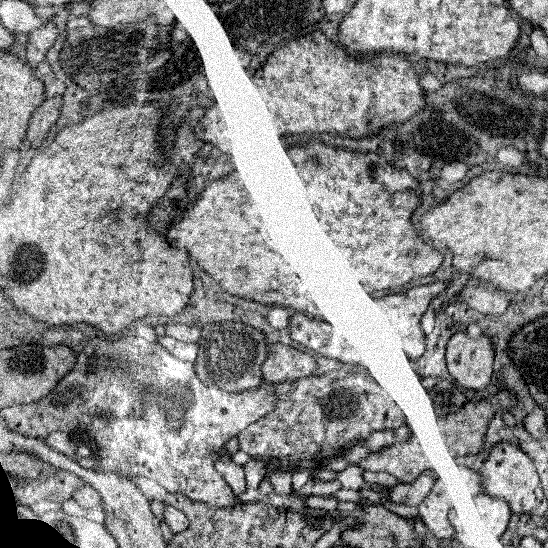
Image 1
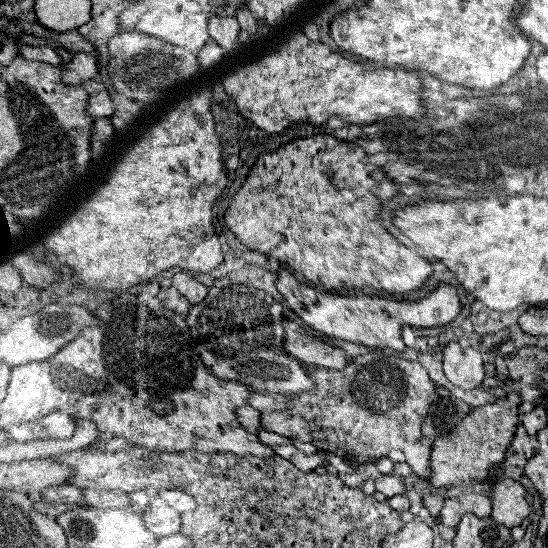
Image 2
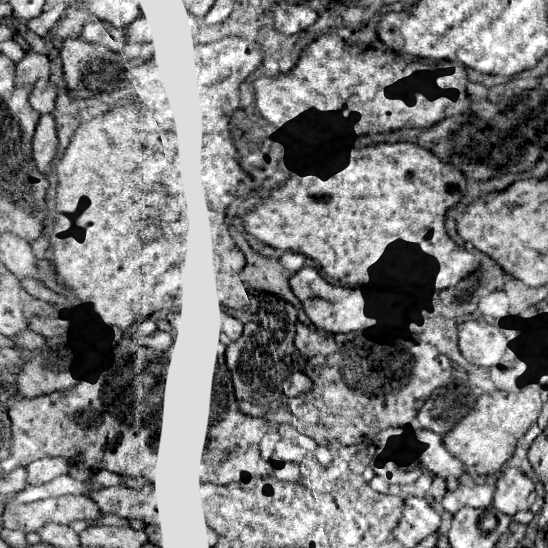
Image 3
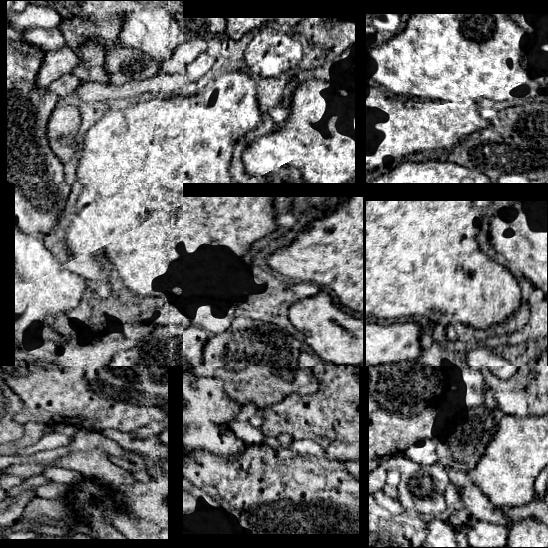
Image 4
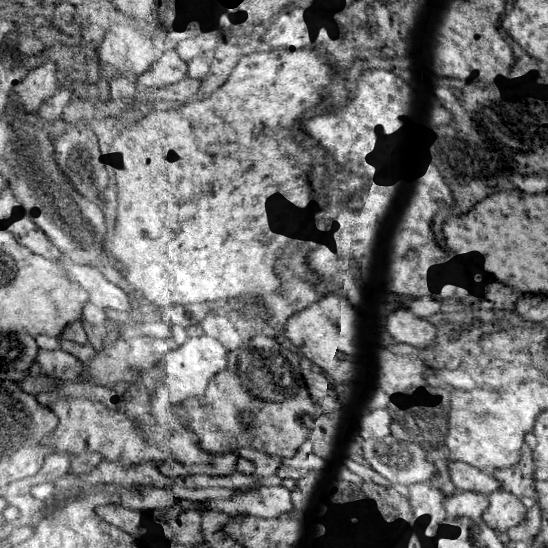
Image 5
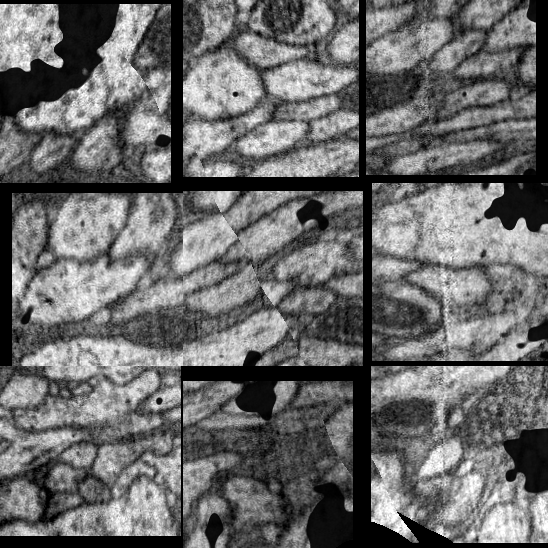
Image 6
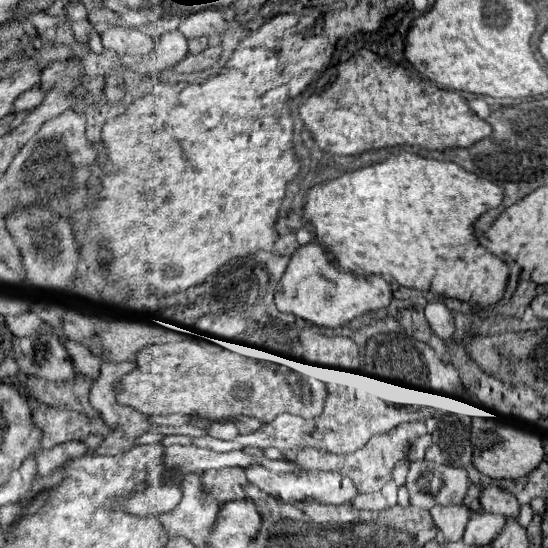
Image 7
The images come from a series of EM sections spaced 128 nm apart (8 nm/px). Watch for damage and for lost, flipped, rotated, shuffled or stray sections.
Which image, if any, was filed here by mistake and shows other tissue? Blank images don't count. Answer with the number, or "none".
6

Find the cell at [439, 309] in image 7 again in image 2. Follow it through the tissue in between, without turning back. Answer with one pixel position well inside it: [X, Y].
[465, 368]

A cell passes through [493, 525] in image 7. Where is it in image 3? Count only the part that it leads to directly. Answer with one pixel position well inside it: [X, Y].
[469, 495]

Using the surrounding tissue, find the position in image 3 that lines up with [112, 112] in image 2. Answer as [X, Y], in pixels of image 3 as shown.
[59, 102]

